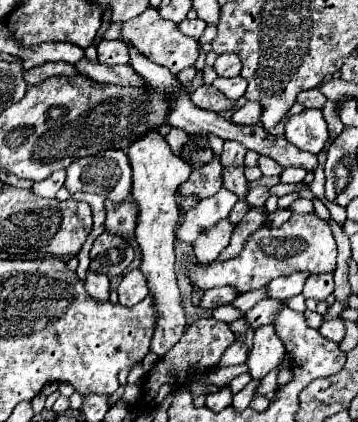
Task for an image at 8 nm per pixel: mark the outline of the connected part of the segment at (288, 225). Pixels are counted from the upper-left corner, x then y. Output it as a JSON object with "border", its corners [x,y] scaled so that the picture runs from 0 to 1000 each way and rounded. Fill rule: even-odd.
{"border":[[[816,507],[810,521],[777,540],[726,536],[715,550],[704,550],[654,616],[587,626],[542,621],[525,635],[525,654],[536,673],[547,673],[559,687],[648,678],[659,697],[682,697],[715,682],[737,682],[754,664],[777,654],[804,654],[838,640],[860,640],[866,649],[933,645],[939,602],[939,569],[905,521],[894,521],[883,507]]]}

